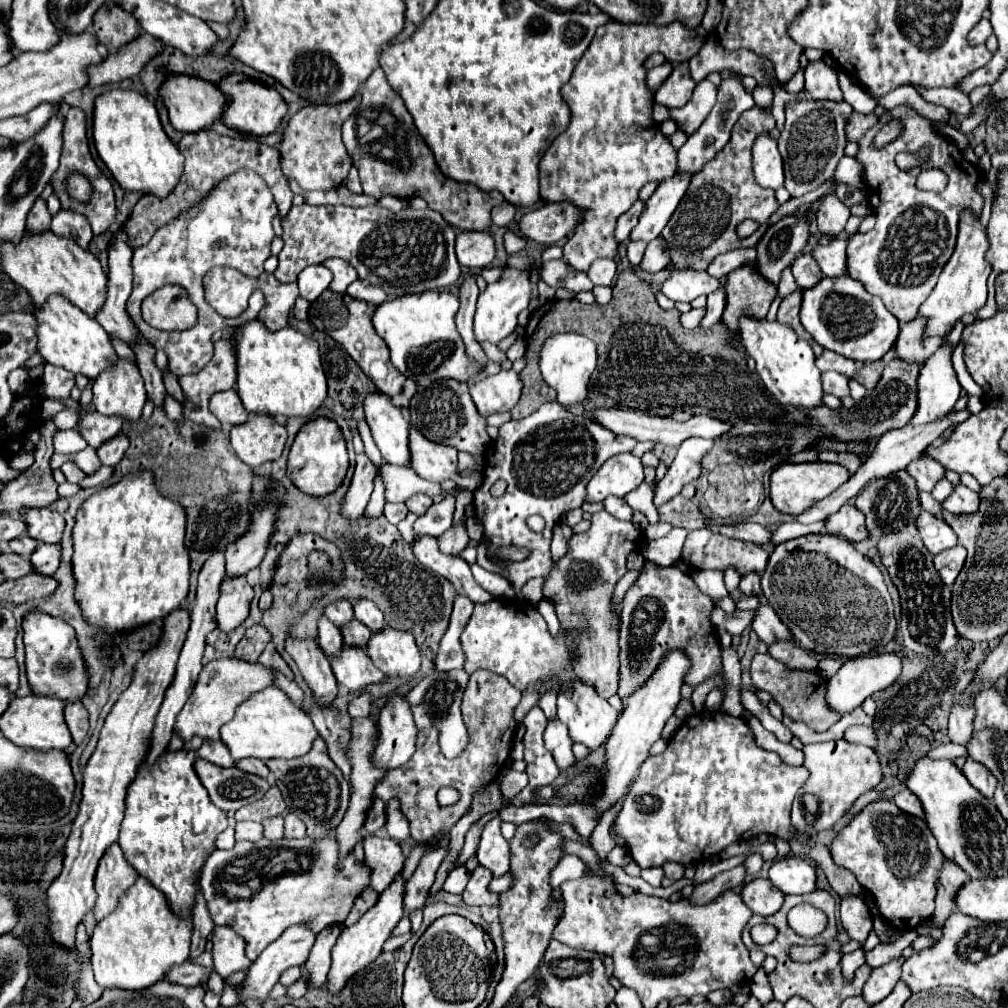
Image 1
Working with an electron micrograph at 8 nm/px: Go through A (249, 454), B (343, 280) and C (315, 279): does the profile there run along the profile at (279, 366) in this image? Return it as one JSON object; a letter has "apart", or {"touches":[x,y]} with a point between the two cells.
{"A":{"touches":[262,413]},"B":"apart","C":"apart"}

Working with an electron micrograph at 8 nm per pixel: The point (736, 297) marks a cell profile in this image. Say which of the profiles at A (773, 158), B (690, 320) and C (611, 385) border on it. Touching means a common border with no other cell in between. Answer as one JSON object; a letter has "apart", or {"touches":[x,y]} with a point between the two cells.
{"A":"apart","B":"apart","C":{"touches":[729,328]}}

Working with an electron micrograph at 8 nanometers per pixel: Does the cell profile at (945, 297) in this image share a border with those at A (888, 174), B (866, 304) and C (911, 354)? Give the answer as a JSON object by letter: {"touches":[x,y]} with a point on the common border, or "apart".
{"A":{"touches":[951,255]},"B":"apart","C":{"touches":[925,327]}}

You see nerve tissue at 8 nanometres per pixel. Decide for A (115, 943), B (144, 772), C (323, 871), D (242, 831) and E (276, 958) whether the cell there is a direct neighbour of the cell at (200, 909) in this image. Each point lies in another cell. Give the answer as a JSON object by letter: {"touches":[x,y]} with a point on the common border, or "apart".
{"A":{"touches":[191,936]},"B":{"touches":[194,902]},"C":{"touches":[206,906]},"D":"apart","E":"apart"}

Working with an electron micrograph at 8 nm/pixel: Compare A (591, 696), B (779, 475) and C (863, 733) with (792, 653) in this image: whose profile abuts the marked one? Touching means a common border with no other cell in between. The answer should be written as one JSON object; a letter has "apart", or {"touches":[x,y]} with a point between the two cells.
{"A":"apart","B":"apart","C":"apart"}

